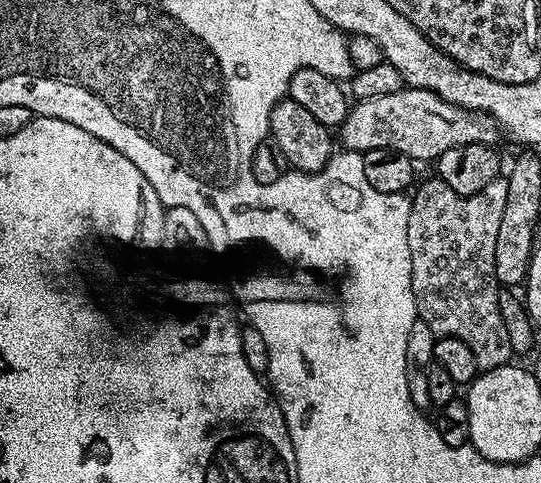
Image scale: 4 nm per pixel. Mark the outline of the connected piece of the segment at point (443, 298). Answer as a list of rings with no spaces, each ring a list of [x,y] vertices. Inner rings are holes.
[[[440,179],[425,181],[417,194],[412,194],[413,210],[407,219],[407,247],[411,247],[411,287],[420,321],[431,329],[435,337],[458,337],[471,347],[478,370],[503,367],[514,360],[515,354],[507,339],[507,330],[499,313],[495,277],[495,247],[503,207],[507,200],[507,181],[498,179],[487,183],[475,195],[459,195]]]

